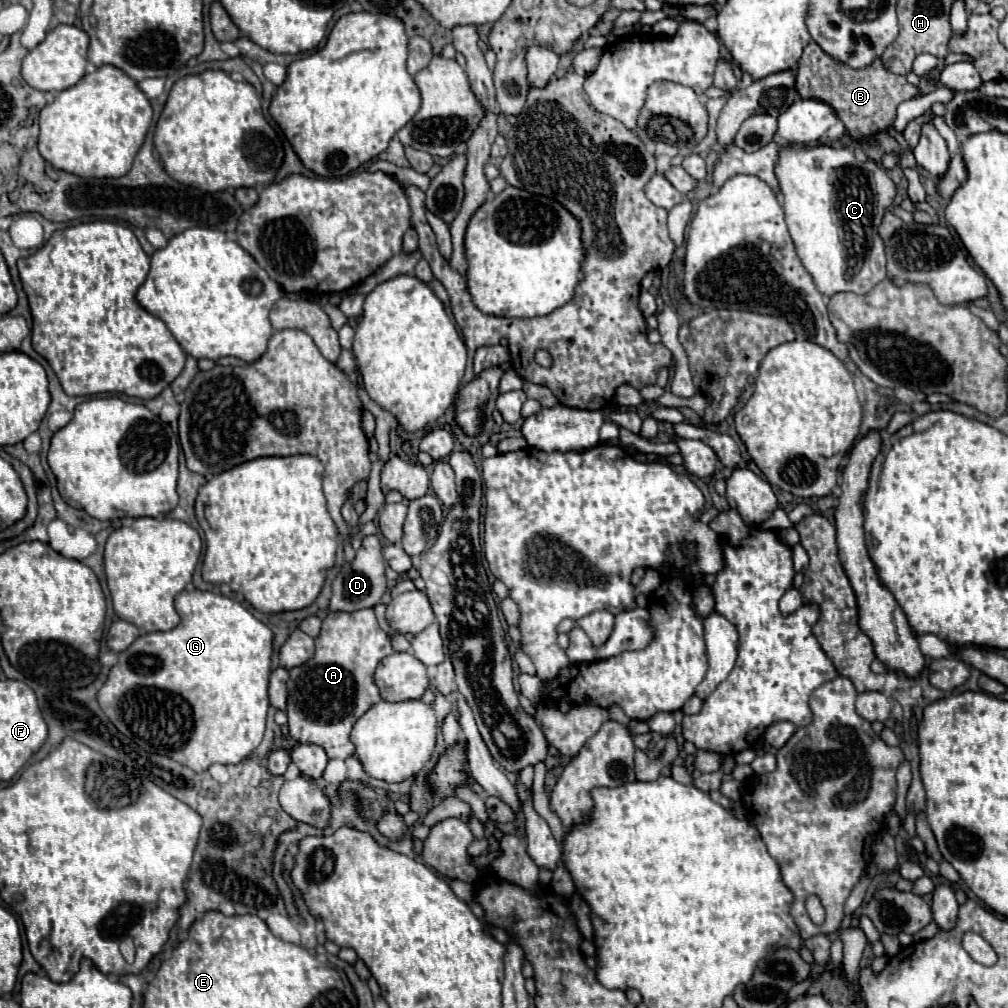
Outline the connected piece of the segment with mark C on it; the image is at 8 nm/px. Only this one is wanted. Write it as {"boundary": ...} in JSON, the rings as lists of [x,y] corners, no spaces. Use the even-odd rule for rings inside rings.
{"boundary":[[[784,146],[776,164],[776,176],[786,210],[786,224],[794,240],[796,252],[804,268],[814,278],[816,288],[828,298],[838,292],[868,294],[876,284],[886,278],[886,248],[882,238],[878,236],[878,226],[886,208],[894,200],[896,188],[886,170],[872,160],[866,160],[864,164],[854,162],[856,158],[848,148]]]}

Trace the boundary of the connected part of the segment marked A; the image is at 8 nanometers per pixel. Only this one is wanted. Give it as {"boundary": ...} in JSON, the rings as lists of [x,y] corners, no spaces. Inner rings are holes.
{"boundary":[[[372,608],[358,612],[328,612],[322,620],[322,630],[316,636],[316,652],[314,656],[298,668],[290,670],[288,678],[288,728],[290,736],[300,744],[318,744],[324,748],[328,758],[348,758],[354,754],[354,744],[350,740],[350,730],[354,722],[376,702],[380,702],[380,692],[374,684],[374,670],[378,662],[392,654],[390,636],[378,626]]]}

